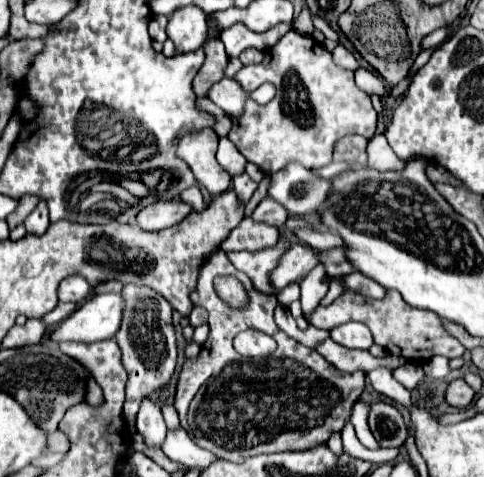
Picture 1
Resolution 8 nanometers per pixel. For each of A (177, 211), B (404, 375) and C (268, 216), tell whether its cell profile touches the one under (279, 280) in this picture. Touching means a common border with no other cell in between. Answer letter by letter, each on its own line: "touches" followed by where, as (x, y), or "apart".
A: apart
B: apart
C: apart

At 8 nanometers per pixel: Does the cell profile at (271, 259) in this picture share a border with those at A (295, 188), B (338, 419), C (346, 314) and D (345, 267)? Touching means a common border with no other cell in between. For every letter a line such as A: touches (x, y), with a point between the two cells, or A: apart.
A: apart
B: touches (255, 288)
C: apart
D: apart

